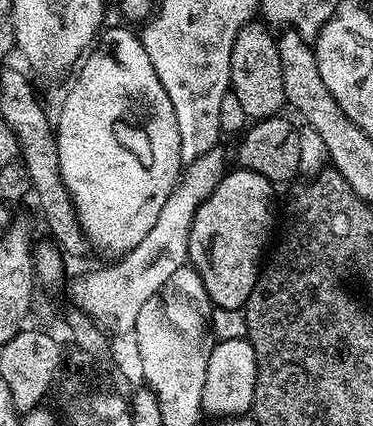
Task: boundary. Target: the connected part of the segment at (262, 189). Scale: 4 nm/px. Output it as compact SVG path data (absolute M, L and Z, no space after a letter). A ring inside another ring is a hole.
M237 167L234 170L234 173L229 171L222 176L215 191L211 191L211 195L197 209L189 236L188 264L192 265L193 270L203 279L203 287L214 306L240 310L255 287L263 254L271 241L269 228L273 225L273 189L275 189L275 185L274 182L250 169Z

